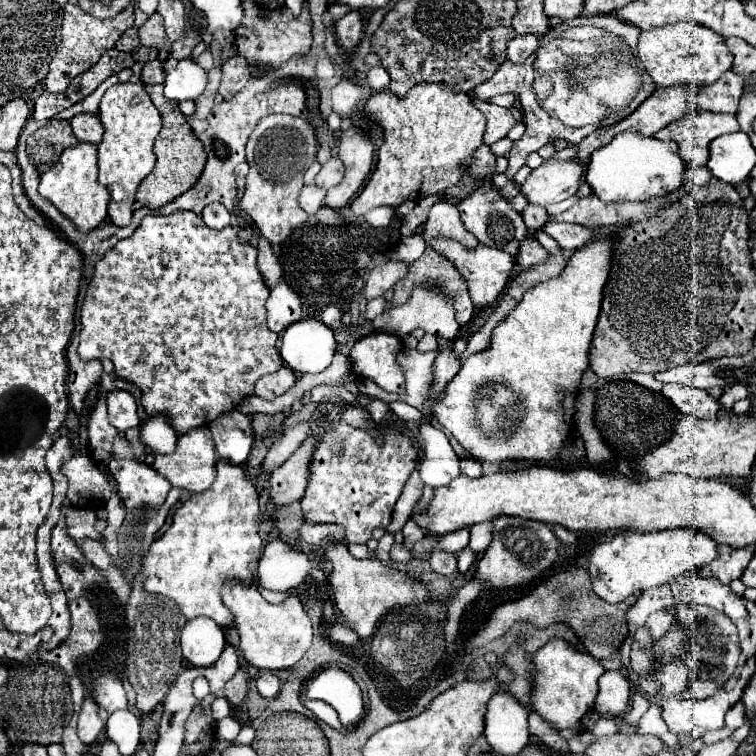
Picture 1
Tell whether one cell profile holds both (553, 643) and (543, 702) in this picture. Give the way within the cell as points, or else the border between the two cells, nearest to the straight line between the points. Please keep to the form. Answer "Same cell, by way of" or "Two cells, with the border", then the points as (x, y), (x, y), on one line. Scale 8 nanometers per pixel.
Same cell, by way of (558, 649), (554, 681)

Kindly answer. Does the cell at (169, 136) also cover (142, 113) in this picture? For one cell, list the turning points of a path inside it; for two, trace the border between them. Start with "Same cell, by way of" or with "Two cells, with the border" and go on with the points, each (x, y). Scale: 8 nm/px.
Two cells, with the border (135, 201), (138, 186), (154, 169), (156, 157), (153, 149), (156, 138), (163, 128), (160, 113), (154, 106), (147, 87)

